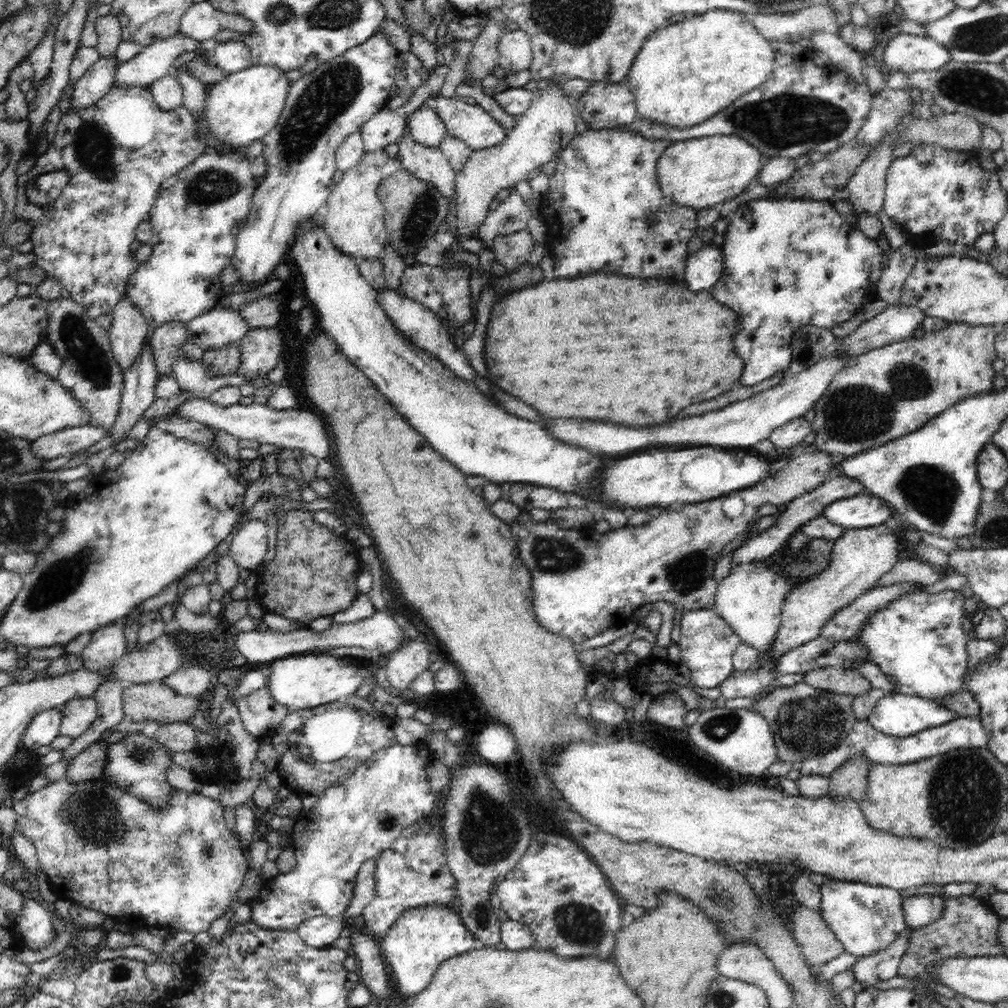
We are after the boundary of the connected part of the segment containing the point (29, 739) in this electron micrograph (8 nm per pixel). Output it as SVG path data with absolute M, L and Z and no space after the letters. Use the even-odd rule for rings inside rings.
M60 706L37 715L26 728L21 748L35 752L40 746L50 744L59 735L62 718Z

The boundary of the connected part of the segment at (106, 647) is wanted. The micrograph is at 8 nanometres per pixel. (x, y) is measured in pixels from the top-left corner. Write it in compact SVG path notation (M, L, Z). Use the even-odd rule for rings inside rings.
M119 621L111 622L92 632L92 640L81 656L83 668L94 673L112 669L126 654L126 636Z

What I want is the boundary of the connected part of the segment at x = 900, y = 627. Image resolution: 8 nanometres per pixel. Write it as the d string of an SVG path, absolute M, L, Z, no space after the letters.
M917 585L912 592L904 596L894 597L884 608L878 608L861 626L857 642L869 653L874 662L885 675L894 676L898 686L906 692L919 696L924 700L942 704L943 698L956 694L965 685L965 670L968 665L966 630L968 624L962 617L964 598L967 593L944 589L936 594L926 594L923 587Z

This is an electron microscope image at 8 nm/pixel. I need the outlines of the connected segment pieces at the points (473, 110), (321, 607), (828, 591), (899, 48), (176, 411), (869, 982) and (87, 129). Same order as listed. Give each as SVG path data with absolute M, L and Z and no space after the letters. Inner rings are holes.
M439 95L428 97L421 106L436 110L446 125L447 134L465 142L472 150L500 144L506 136L506 129L498 121L468 99Z
M301 509L282 514L277 528L275 557L258 574L254 595L266 612L308 625L319 616L346 610L360 593L356 579L364 569L360 548L348 538L316 522L313 515L312 511Z
M889 523L875 527L848 529L835 540L824 572L809 580L795 583L787 592L781 610L781 623L772 642L772 652L768 658L778 661L789 649L807 644L820 637L824 622L846 604L850 604L860 594L868 592L880 577L892 570L900 556L900 539L892 531Z
M896 31L882 54L884 66L892 71L928 72L942 68L951 58L949 48L930 37Z
M194 397L176 408L173 408L167 415L181 416L184 420L195 420L200 424L216 430L223 430L226 434L232 434L239 440L253 441L256 444L274 444L274 446L286 446L293 449L300 448L302 453L312 454L316 458L331 459L328 454L333 446L330 446L328 430L322 420L322 415L308 410L274 410L267 404L242 405L240 403L232 406L222 406L210 403L210 400Z
M910 927L902 930L902 934L892 944L876 954L857 957L856 963L850 968L855 981L861 982L865 987L870 987L881 980L890 980L898 976L897 970L913 930Z
M146 85L113 86L88 109L70 109L64 104L53 141L42 156L33 160L29 172L18 176L15 214L33 225L29 240L33 243L36 260L32 264L44 270L47 277L58 280L70 293L69 298L82 305L85 315L100 323L106 332L111 327L116 306L125 296L128 279L139 267L134 253L136 228L149 219L153 202L165 180L208 152L193 134L194 120L183 105L172 111L162 110ZM50 172L68 172L69 182L52 205L32 204L27 196L27 185L32 179Z

